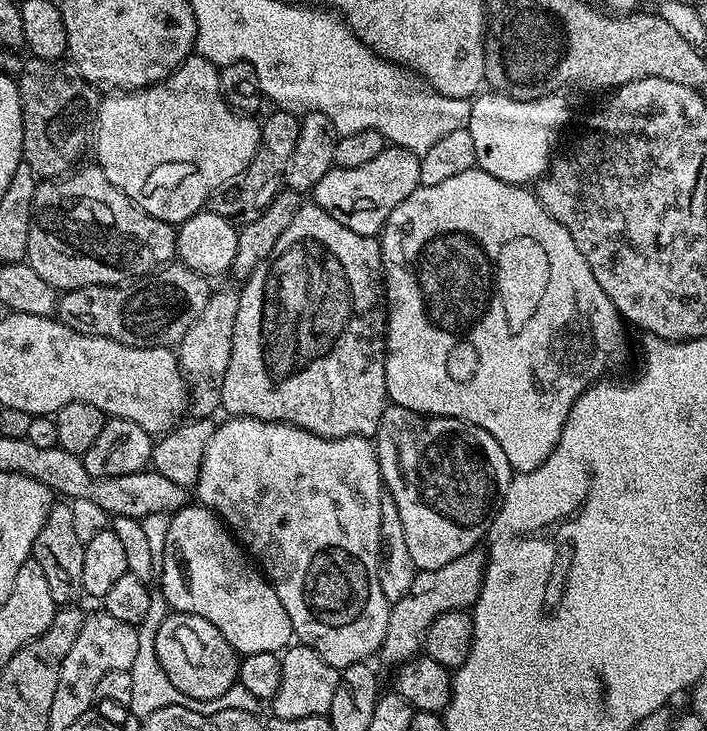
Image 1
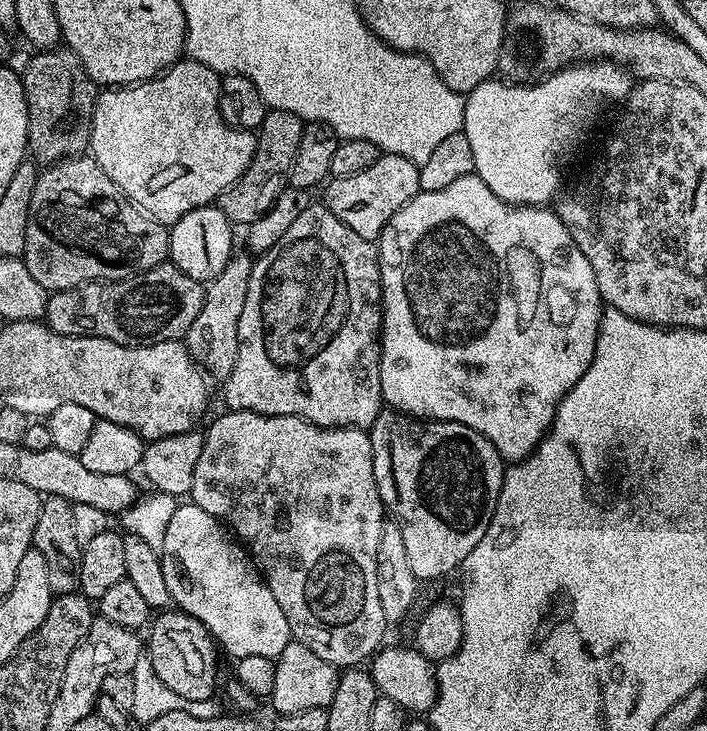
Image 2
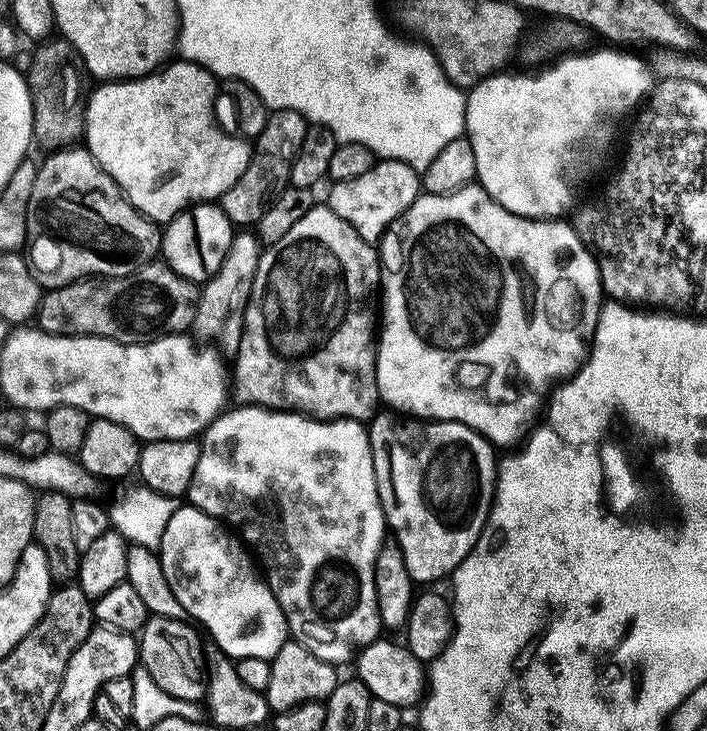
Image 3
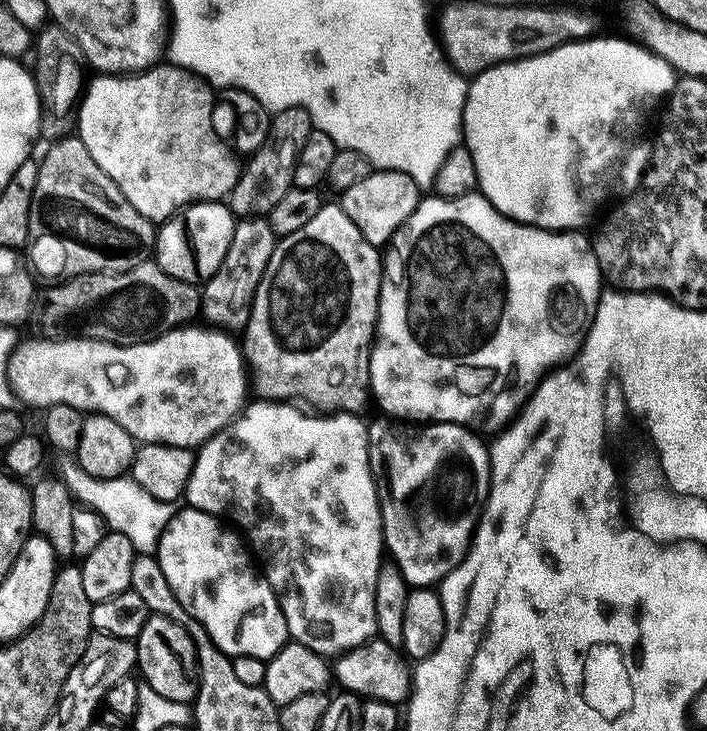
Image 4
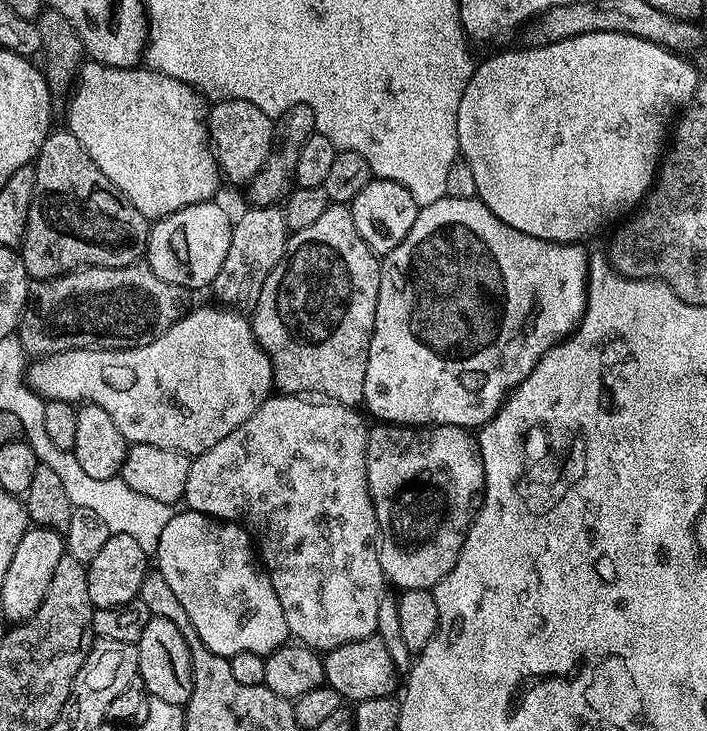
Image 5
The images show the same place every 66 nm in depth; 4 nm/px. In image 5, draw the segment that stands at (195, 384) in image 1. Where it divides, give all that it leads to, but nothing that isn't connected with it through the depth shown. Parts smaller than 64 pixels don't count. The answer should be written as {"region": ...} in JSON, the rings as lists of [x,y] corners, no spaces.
{"region":[[[249,207],[247,211],[235,217],[230,251],[226,254],[226,262],[222,262],[222,270],[218,270],[210,286],[210,292],[220,299],[217,301],[223,307],[241,314],[251,313],[256,307],[258,294],[262,294],[262,286],[284,253],[290,235],[288,227],[284,225],[284,213],[279,207]]]}

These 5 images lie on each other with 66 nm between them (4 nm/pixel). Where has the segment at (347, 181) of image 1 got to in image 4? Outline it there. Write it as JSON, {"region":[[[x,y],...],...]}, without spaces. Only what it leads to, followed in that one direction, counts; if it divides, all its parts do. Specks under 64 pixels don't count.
{"region":[[[372,170],[369,171],[366,178],[362,178],[362,182],[347,188],[339,197],[338,203],[344,209],[346,218],[350,218],[350,222],[354,222],[354,226],[358,226],[358,230],[362,234],[362,238],[366,238],[366,242],[384,246],[392,239],[392,235],[404,225],[406,218],[410,218],[410,214],[421,199],[421,189],[417,188],[416,183],[406,174]]]}

